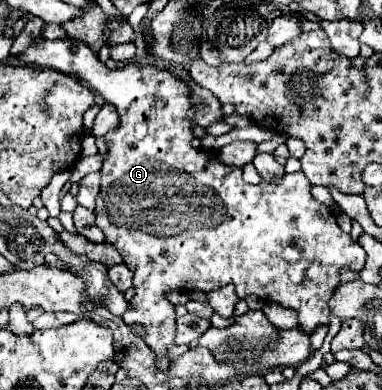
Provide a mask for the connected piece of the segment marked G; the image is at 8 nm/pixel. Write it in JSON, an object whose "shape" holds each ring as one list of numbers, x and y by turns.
{"shape":[[38,40,36,44,32,44,24,54,18,56,18,60,22,64,38,64,38,66,44,66,44,68,52,68,52,70,58,70,58,72,64,72,64,74,74,74,78,76,84,84,88,84,90,88,94,88,96,92,100,92,104,96,106,102,114,104,116,110,118,110,118,116,120,116,120,124,116,130,108,132,104,136,106,144,108,144,108,160,104,160,104,166,102,166,102,180,100,180,100,194,98,194,98,200,96,200,96,226,104,232,104,242,112,244,120,256,124,258,124,264,134,272,134,288,136,288,136,294,134,298,130,300,132,302,132,310,126,312,122,316,122,320,126,324,142,324,146,328,146,336,144,336,144,342,158,354,158,356,164,356,166,354,166,346,174,342,176,335,176,312,175,307,171,307,171,303,164,298,164,292,166,290,218,290,226,284,234,284,236,286,236,294,240,298,246,298,250,294,258,296,260,300,266,298,264,302,274,302,274,304,280,304,284,308,290,308,294,312,298,312,298,328,302,328,302,332,314,332,318,326,330,326,330,312,328,312,328,300,332,298,334,290,338,288,340,284,340,268,350,268,350,270,362,270,364,268,364,262,366,262,366,252,364,248,354,242,350,238,350,234,344,234,340,230,340,226,336,224,336,216,332,214,332,210,328,206,324,206,322,202,314,200,312,194,310,194,310,182,306,180,306,176,302,172,294,172,294,174,284,174,284,180,280,184,272,184,272,182,260,182,256,186,244,182,242,178,242,168,238,166,226,166,218,160,216,152,210,152,210,150,204,150,204,148,194,148,192,146,192,122,190,122,190,116,192,116,192,102,190,102,190,88,180,80,176,78,174,74,170,74,168,70,162,70,162,68,154,68,154,66,138,66,138,64,128,64,120,70,108,70,100,60,98,56,90,50,88,44,80,42,80,40]]}

